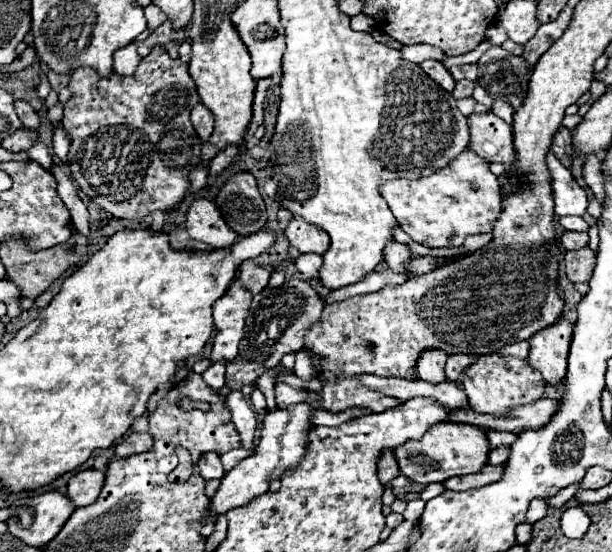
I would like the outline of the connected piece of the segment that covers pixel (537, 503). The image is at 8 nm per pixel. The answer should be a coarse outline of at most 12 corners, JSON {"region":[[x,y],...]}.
{"region":[[533,499],[526,522],[533,524],[547,513],[543,499]]}

